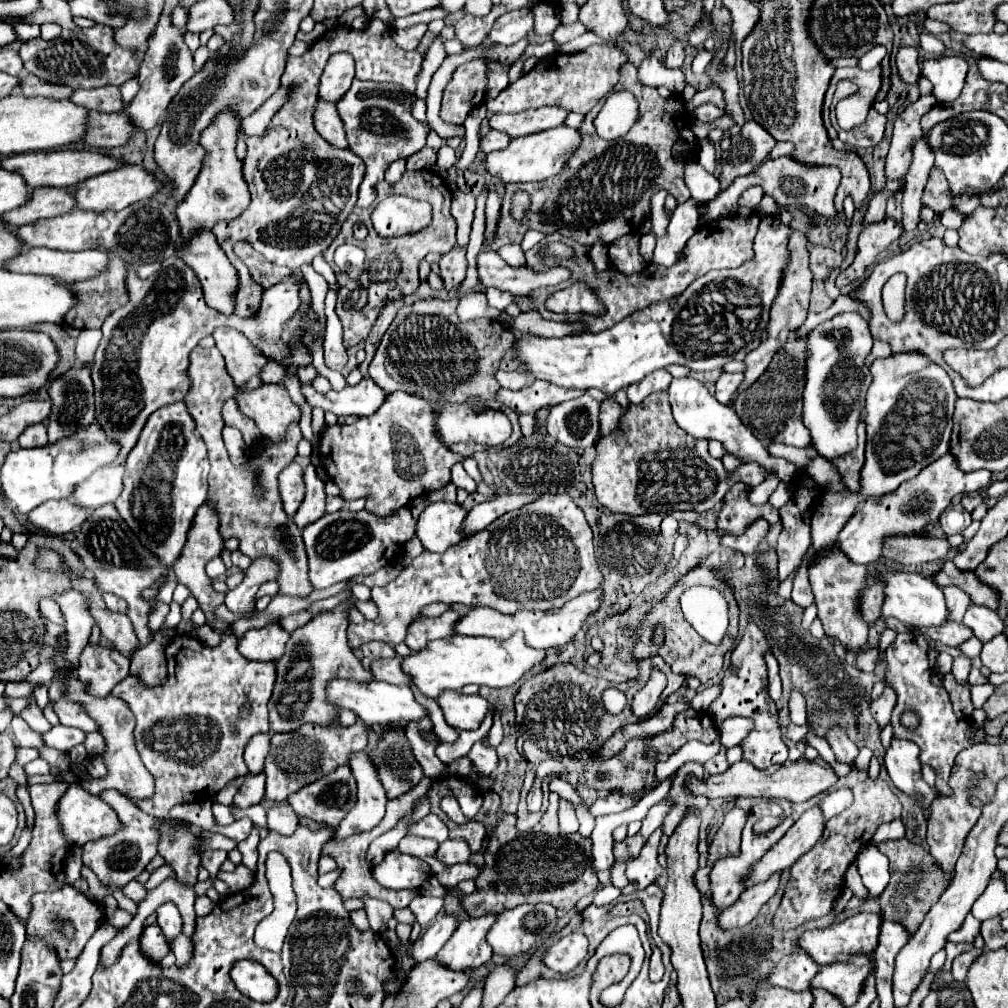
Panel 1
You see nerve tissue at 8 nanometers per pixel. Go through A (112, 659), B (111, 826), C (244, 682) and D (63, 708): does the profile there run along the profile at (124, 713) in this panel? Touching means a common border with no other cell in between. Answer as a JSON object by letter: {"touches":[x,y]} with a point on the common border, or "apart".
{"A":{"touches":[87,690]},"B":{"touches":[87,790]},"C":{"touches":[136,747]},"D":{"touches":[86,711]}}

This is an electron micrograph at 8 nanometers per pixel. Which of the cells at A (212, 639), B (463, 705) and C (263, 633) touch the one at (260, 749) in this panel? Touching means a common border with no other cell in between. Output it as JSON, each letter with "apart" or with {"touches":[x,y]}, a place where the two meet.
{"A":"apart","B":"apart","C":"apart"}

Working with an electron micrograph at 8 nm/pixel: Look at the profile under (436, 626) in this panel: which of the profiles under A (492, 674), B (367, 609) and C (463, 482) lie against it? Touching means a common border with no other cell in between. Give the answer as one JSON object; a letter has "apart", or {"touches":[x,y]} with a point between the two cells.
{"A":{"touches":[431,642]},"B":"apart","C":"apart"}

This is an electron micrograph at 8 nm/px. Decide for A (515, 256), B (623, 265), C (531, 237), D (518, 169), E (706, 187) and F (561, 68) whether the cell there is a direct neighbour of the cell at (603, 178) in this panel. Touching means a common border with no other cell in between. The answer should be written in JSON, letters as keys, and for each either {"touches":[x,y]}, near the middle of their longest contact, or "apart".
{"A":{"touches":[509,244]},"B":{"touches":[624,235]},"C":{"touches":[535,230]},"D":{"touches":[559,171]},"E":{"touches":[685,178]},"F":{"touches":[619,76]}}

